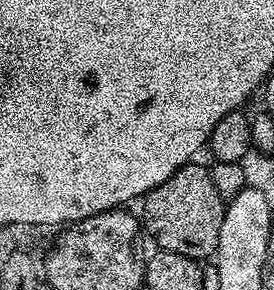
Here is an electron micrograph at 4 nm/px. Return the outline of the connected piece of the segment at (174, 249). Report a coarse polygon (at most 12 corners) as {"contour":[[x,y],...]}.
{"contour":[[190,162],[145,193],[143,228],[198,262],[219,246],[226,200]]}

